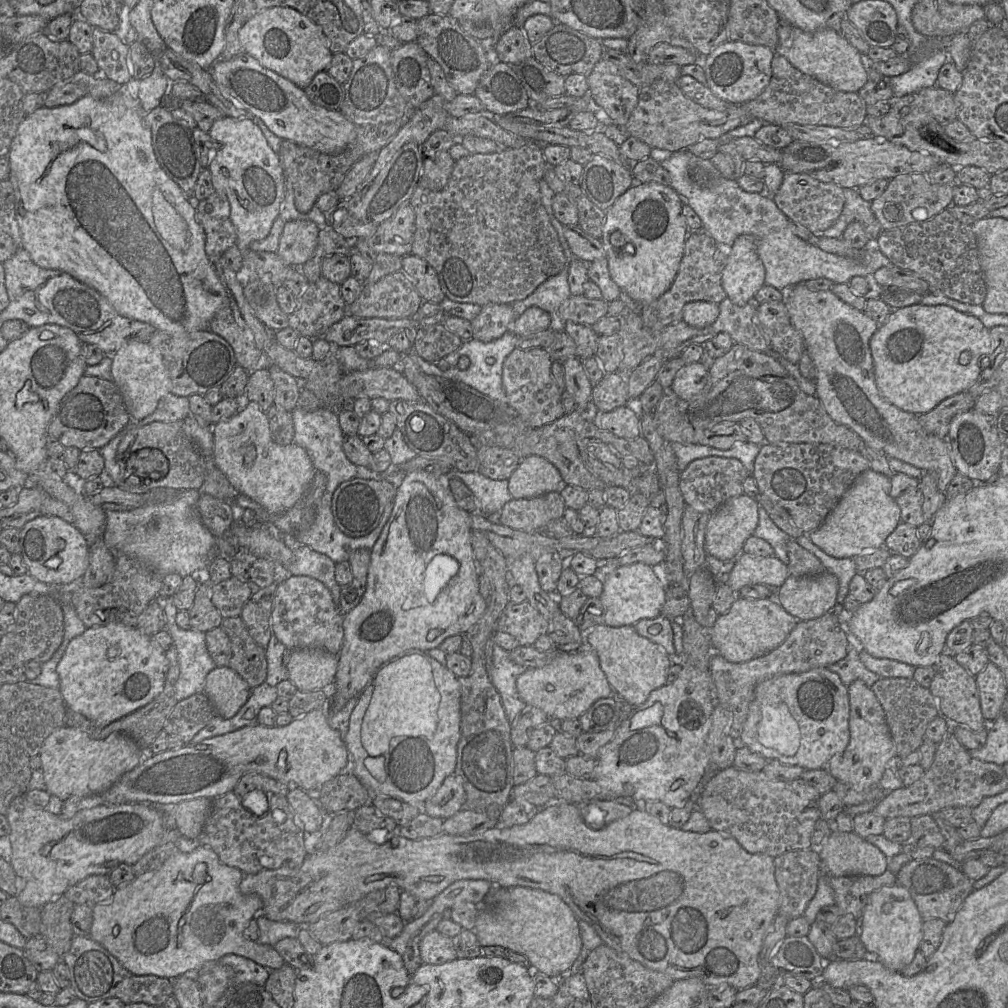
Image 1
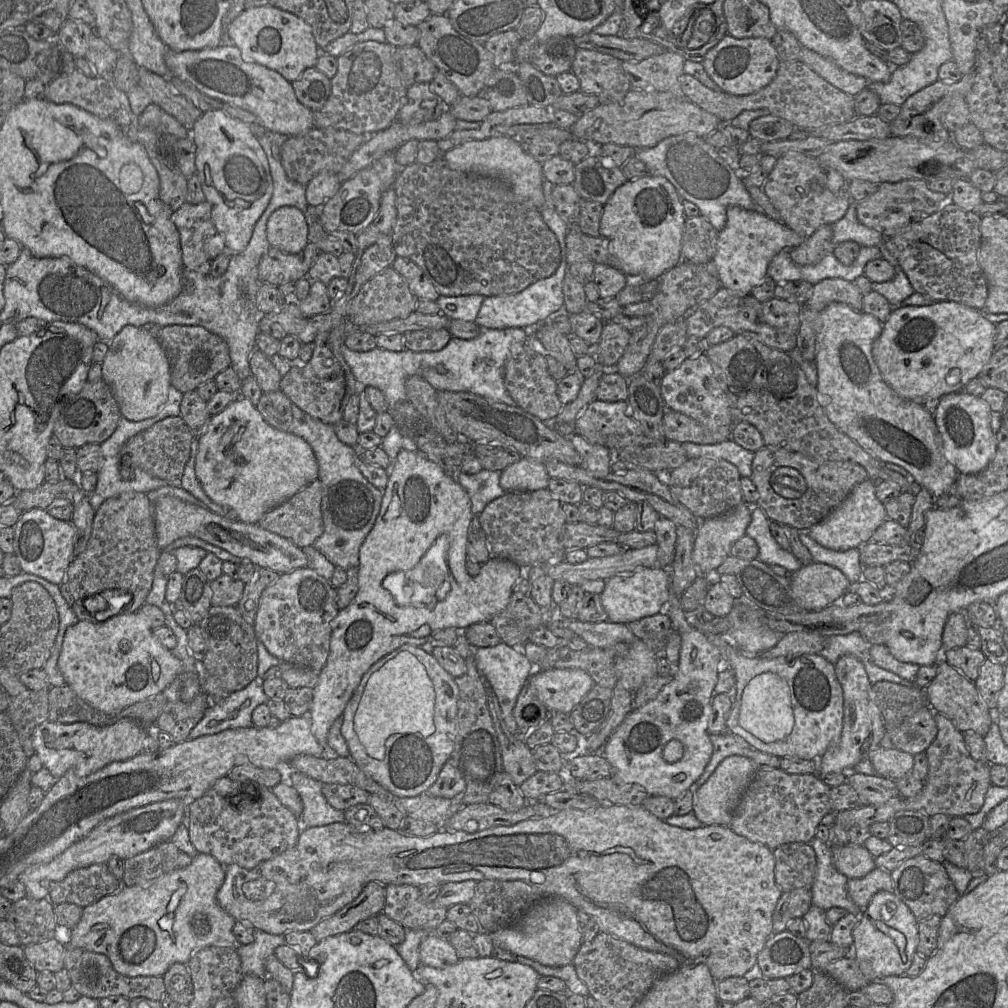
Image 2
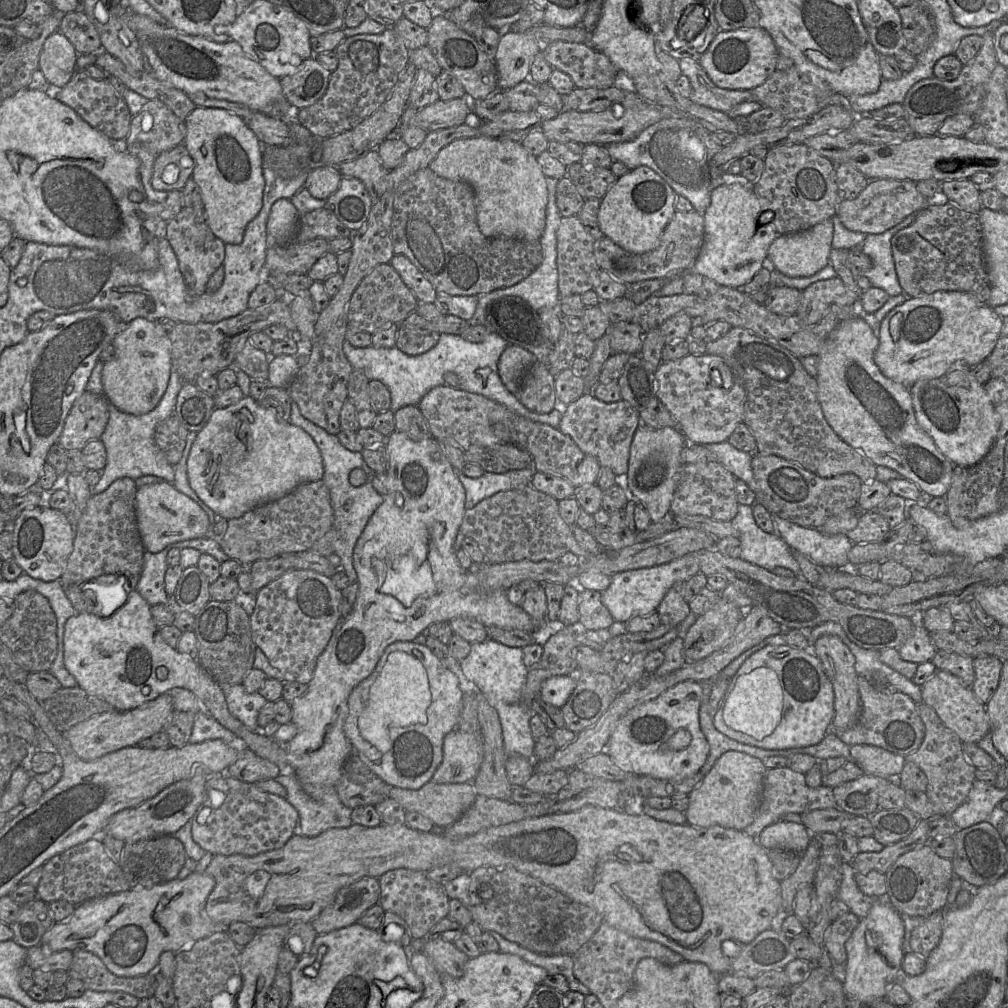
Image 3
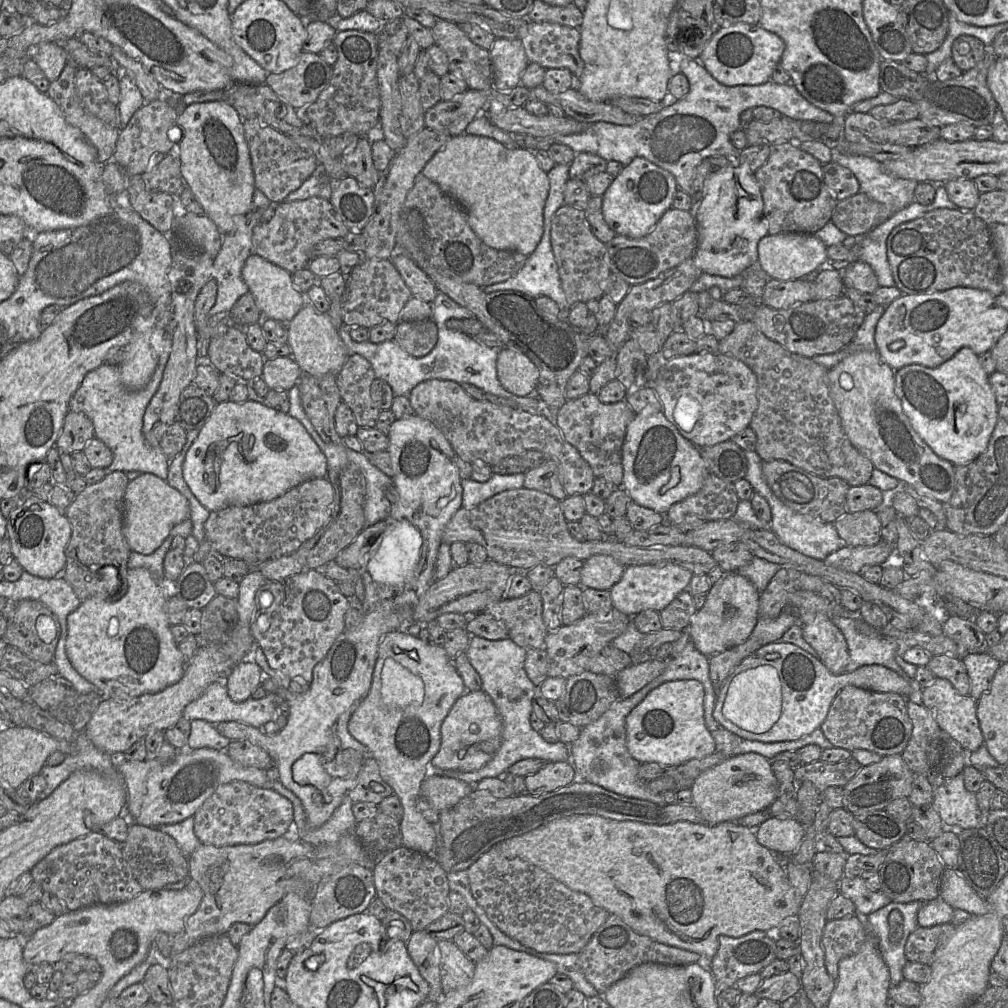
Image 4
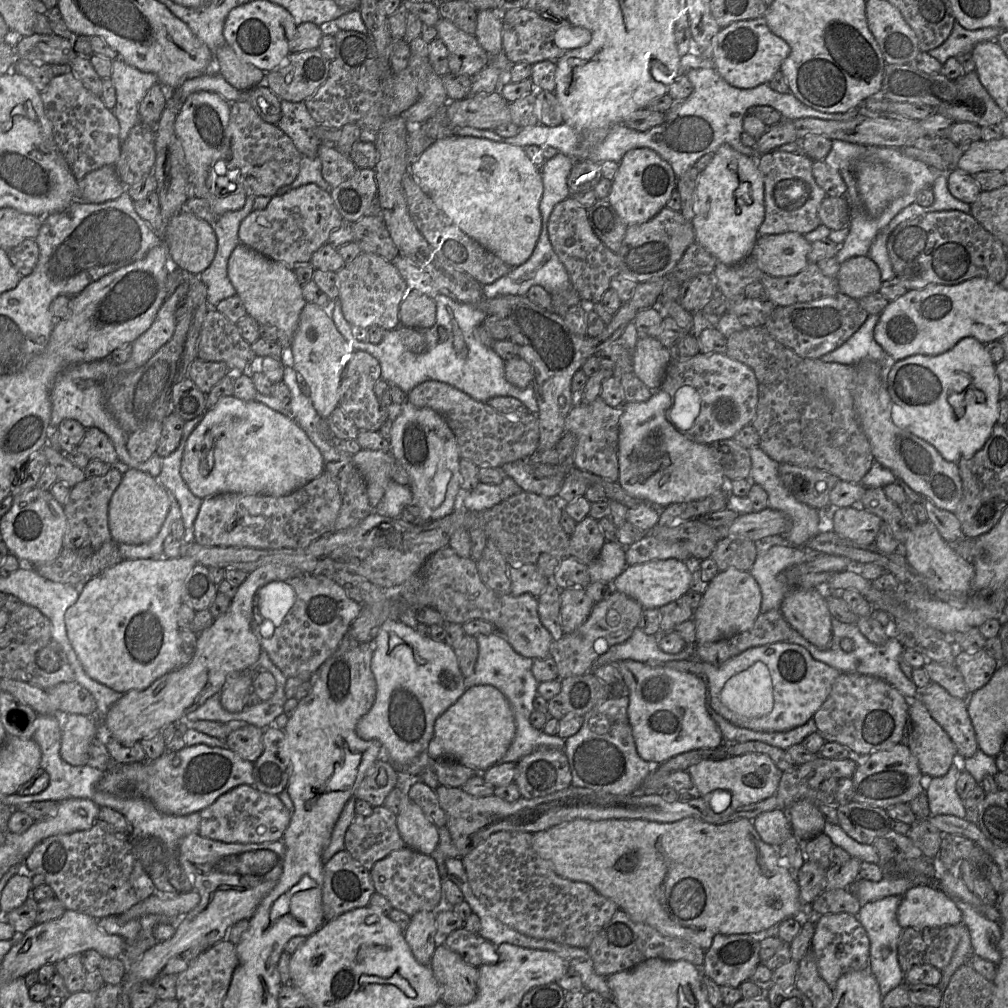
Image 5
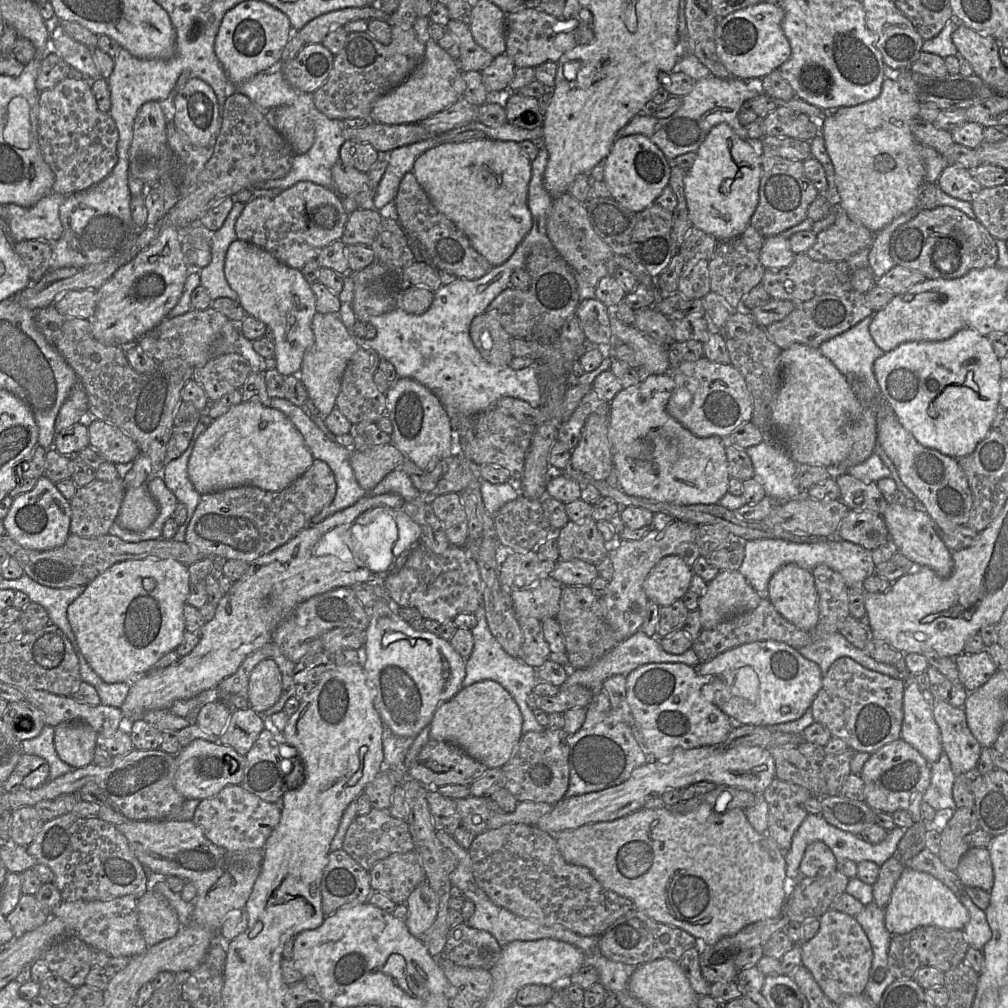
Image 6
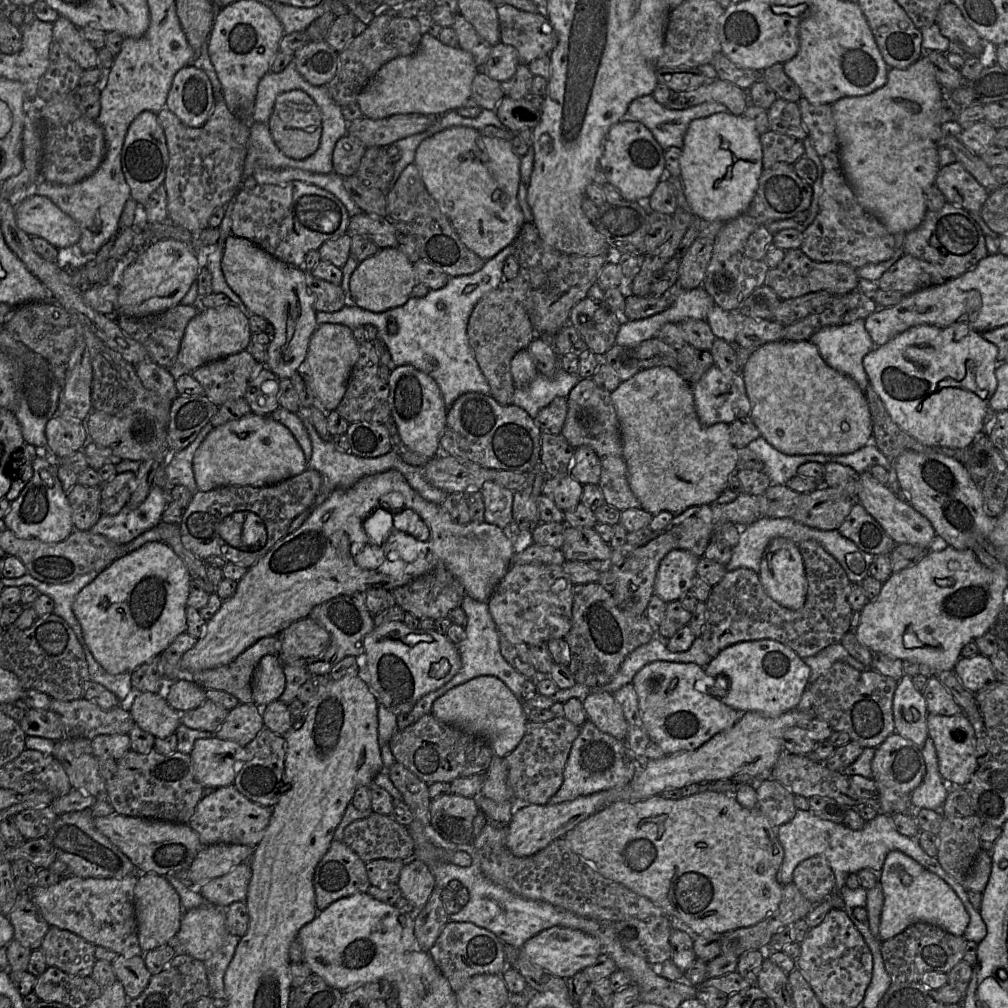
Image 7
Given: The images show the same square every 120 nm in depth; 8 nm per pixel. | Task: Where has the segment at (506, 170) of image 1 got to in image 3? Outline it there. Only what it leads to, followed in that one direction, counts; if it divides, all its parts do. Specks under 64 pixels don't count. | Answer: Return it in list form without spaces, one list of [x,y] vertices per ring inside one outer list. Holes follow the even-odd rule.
[[[429,166],[409,176],[397,188],[391,241],[395,255],[407,257],[430,281],[437,293],[451,296],[483,295],[514,286],[532,274],[543,260],[540,240],[484,236],[477,224],[474,189],[466,182],[437,176]]]

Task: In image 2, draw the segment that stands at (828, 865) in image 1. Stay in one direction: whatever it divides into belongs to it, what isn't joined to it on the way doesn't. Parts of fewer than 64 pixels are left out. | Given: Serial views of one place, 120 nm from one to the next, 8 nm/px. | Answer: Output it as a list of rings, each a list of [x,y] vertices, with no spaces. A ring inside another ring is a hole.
[[[848,843],[829,847],[835,868],[848,879],[864,877],[876,868],[874,857],[864,846]]]

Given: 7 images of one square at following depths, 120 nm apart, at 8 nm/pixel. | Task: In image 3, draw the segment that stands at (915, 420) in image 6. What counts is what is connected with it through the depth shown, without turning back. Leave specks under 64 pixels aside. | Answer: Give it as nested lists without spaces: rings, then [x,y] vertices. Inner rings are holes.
[[[964,361],[954,362],[947,372],[934,379],[919,380],[909,386],[915,418],[919,426],[933,439],[937,448],[954,465],[972,466],[982,460],[991,449],[1000,426],[1000,417],[973,372]]]

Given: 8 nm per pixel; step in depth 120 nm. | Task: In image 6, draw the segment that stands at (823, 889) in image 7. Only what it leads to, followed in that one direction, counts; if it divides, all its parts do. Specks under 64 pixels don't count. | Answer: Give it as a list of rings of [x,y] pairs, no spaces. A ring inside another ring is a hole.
[[[821,841],[812,842],[807,846],[800,863],[800,879],[825,877],[837,868],[838,863],[831,849]]]

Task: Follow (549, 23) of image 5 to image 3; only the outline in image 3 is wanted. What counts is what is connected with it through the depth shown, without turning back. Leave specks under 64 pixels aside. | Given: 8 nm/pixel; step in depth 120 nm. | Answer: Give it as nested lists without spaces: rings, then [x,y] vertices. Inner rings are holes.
[[[554,41],[542,53],[554,69],[571,77],[576,88],[605,89],[614,86],[618,69],[591,45]]]

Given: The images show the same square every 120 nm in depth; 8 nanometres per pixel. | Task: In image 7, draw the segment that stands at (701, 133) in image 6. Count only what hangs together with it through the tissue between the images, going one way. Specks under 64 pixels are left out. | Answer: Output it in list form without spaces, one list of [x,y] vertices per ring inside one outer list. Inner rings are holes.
[[[650,94],[634,99],[621,121],[642,123],[665,151],[671,147],[683,147],[684,136],[691,121],[721,112],[729,111],[723,104],[713,101],[683,110],[669,109],[659,104]]]

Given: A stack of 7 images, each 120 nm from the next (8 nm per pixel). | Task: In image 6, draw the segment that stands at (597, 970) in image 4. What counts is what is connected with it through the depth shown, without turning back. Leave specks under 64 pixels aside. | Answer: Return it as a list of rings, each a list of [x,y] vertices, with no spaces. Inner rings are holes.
[[[636,909],[619,917],[599,936],[599,949],[606,958],[634,966],[661,958],[678,961],[686,950],[695,946],[696,939],[689,932],[658,922]]]

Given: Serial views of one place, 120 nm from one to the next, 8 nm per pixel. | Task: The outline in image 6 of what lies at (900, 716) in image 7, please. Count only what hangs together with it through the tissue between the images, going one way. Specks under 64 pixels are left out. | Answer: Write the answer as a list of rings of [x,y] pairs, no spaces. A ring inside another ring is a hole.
[[[912,676],[904,680],[901,739],[915,748],[930,766],[939,760],[944,750],[931,699],[920,692]]]

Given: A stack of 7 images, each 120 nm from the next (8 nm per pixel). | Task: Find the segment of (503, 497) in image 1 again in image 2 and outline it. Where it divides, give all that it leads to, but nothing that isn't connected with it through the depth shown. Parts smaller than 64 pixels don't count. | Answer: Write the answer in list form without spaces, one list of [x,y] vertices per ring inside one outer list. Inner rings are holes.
[[[458,468],[459,474],[457,482],[466,490],[471,501],[471,512],[473,515],[478,516],[488,503],[496,498],[503,496],[506,491],[500,486],[501,472],[482,469],[477,474],[468,475],[462,473]]]

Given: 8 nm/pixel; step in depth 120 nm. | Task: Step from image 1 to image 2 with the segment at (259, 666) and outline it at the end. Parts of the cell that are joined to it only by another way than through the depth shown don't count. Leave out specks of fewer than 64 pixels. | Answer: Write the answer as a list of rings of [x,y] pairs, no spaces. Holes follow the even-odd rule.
[[[212,605],[198,626],[206,642],[206,654],[201,663],[207,674],[218,678],[221,685],[230,693],[245,688],[258,676],[258,640],[253,626],[244,619],[237,606]]]

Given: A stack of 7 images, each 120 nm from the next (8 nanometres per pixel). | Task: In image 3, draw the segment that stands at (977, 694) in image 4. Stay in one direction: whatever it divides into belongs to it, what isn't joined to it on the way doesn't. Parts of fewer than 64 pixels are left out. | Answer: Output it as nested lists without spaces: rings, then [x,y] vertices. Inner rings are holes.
[[[994,656],[975,658],[973,661],[975,680],[971,689],[982,704],[990,700],[998,687],[1002,663]]]

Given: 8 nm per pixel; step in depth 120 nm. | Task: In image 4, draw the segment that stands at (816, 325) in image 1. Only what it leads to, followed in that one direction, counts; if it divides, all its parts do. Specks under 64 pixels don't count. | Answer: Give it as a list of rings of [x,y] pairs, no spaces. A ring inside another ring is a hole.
[[[878,350],[852,353],[828,370],[830,396],[849,440],[874,467],[902,483],[912,485],[920,493],[946,503],[955,488],[955,466],[937,456],[913,429],[895,393],[895,372],[882,360]]]

